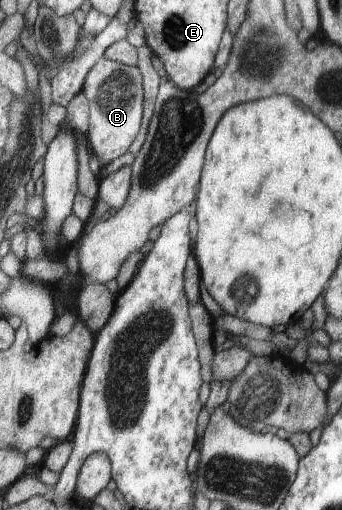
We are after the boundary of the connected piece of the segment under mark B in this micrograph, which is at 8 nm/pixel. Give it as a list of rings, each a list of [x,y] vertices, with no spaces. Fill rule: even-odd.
[[[103,57],[90,70],[82,91],[90,102],[88,141],[100,167],[104,167],[117,160],[121,154],[129,152],[141,130],[145,104],[144,73],[138,66]]]

